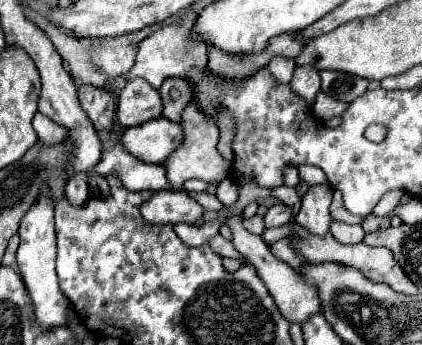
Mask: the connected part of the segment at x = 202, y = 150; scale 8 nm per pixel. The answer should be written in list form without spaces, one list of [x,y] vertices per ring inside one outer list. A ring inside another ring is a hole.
[[[190,102],[190,106],[186,106],[186,110],[182,112],[182,126],[186,134],[186,138],[182,140],[182,150],[178,150],[178,154],[174,154],[174,158],[170,158],[170,162],[164,164],[168,182],[174,188],[178,188],[182,186],[182,182],[190,178],[200,178],[212,184],[228,177],[232,171],[232,162],[224,159],[216,150],[216,144],[218,144],[216,122],[210,116],[206,116],[196,102]]]

